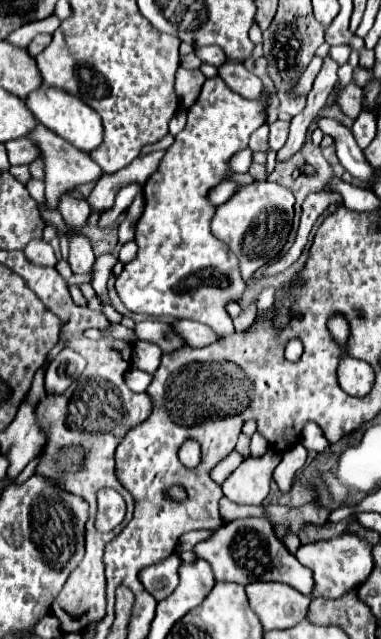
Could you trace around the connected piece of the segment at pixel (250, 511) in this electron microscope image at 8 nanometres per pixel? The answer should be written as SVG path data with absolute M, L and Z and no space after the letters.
M221 498L219 508L221 508L221 518L225 522L249 517L265 518L265 520L269 518L269 514L267 514L263 504L261 506L243 506L243 504L235 504L235 502L227 500L227 498Z

